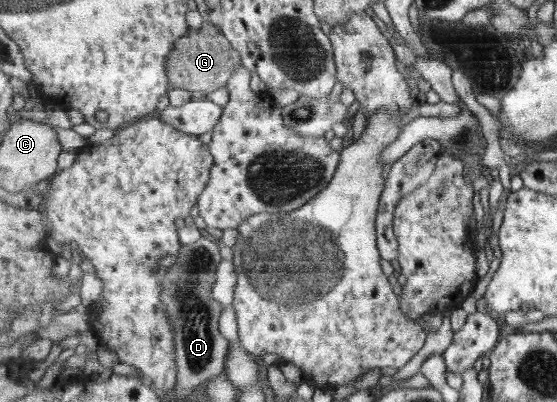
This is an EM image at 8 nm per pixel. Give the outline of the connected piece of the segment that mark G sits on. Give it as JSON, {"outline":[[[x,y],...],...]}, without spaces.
{"outline":[[[204,20],[202,29],[192,30],[175,43],[175,49],[166,59],[166,71],[168,81],[172,88],[184,89],[187,91],[202,91],[208,96],[209,93],[222,87],[227,87],[237,67],[243,65],[241,53],[233,48],[233,45],[224,41],[223,36],[218,32],[216,26],[209,20]]]}

